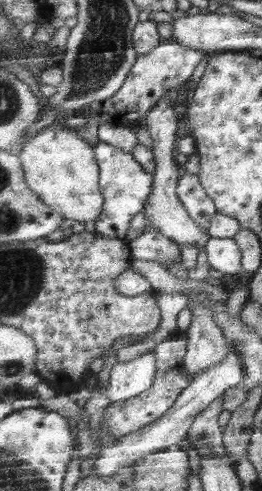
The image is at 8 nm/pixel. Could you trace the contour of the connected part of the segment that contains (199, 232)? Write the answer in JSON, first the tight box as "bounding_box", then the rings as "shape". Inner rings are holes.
{"bounding_box":[143,90,210,250],"shape":[[[176,90],[166,93],[143,121],[151,133],[153,153],[157,162],[154,174],[155,185],[144,208],[145,221],[154,225],[162,234],[171,238],[176,244],[190,244],[190,246],[193,245],[198,250],[202,250],[207,245],[210,234],[205,232],[203,228],[200,228],[197,222],[194,222],[177,193],[182,167],[176,164],[176,155],[178,153],[178,116],[174,112],[174,106],[176,106],[174,96],[176,96]]]}

